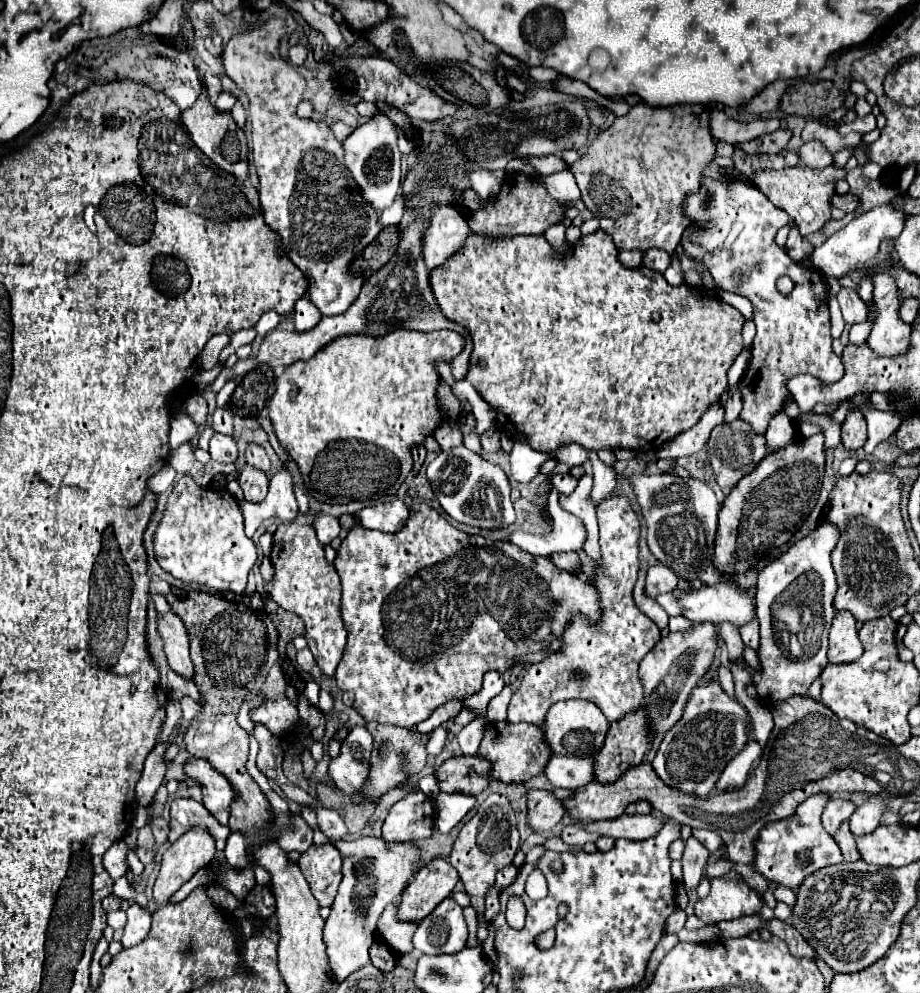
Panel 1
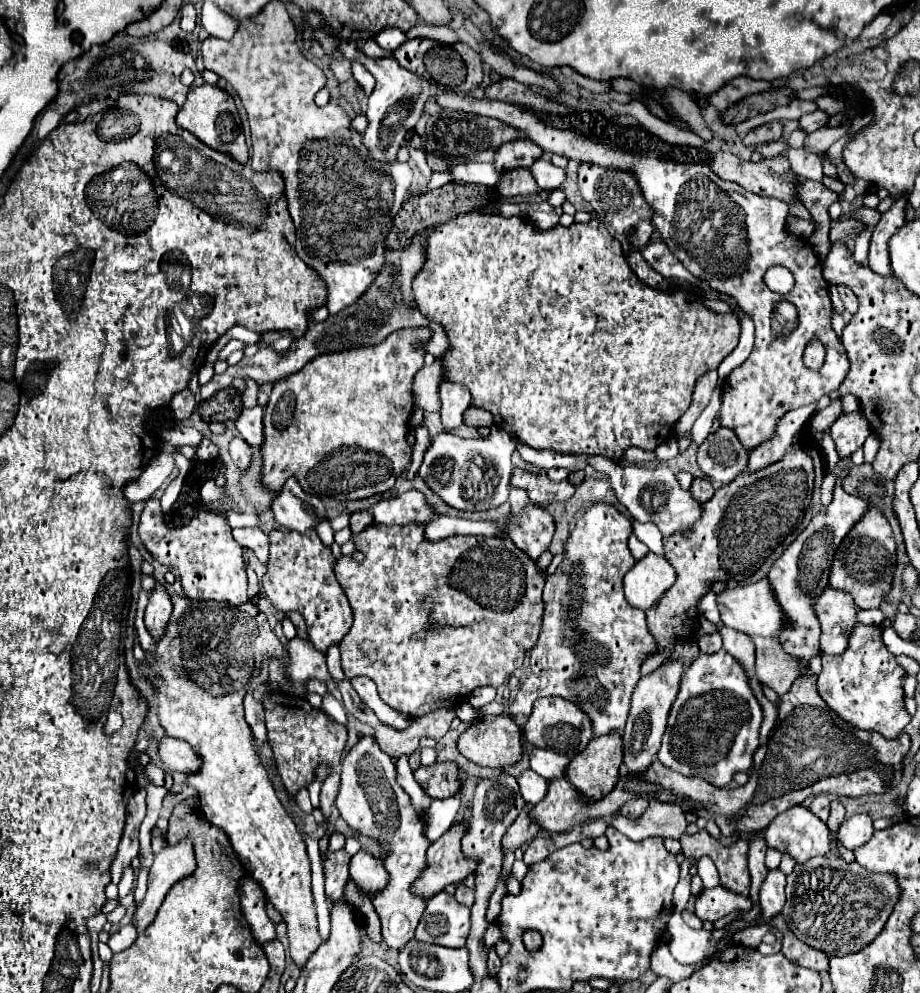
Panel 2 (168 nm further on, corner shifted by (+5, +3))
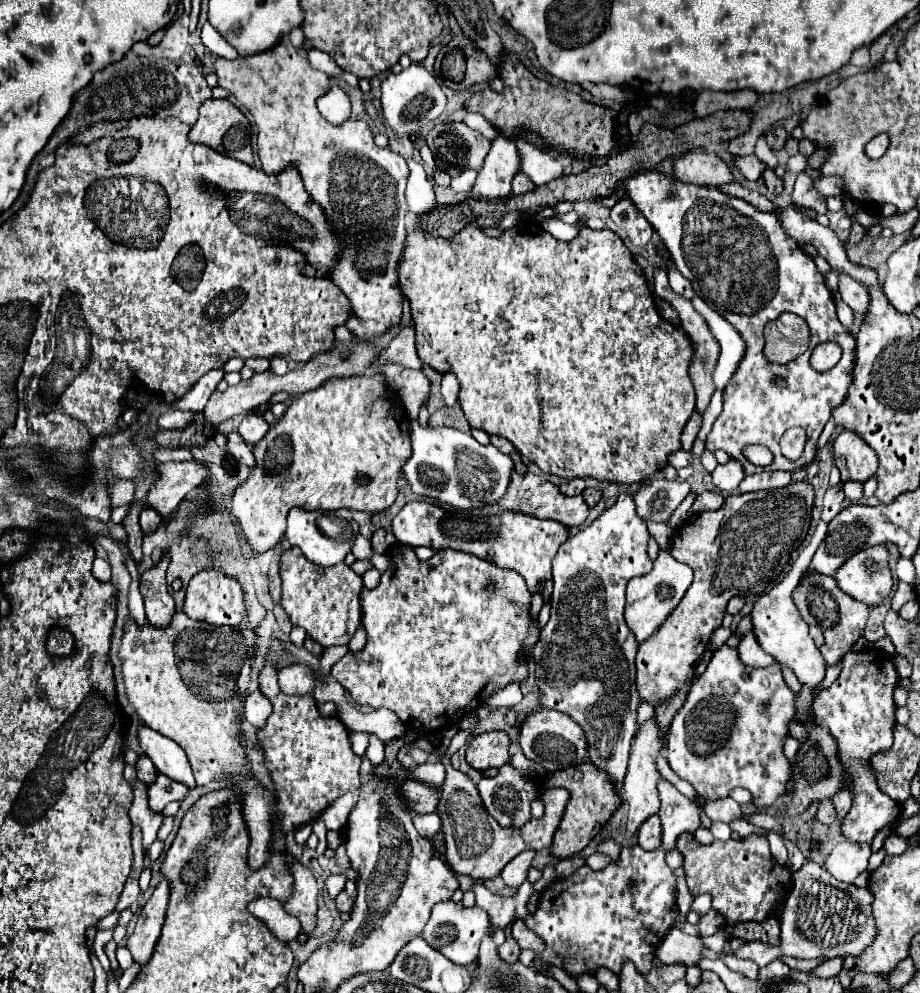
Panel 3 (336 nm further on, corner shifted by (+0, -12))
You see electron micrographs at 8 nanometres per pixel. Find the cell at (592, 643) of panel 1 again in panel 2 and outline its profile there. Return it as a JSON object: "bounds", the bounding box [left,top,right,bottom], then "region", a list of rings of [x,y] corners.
{"bounds":[481,503,657,737],"region":[[[595,503],[591,505],[585,515],[577,521],[575,529],[571,531],[565,547],[565,561],[559,569],[547,579],[543,589],[545,601],[545,615],[543,615],[543,629],[539,635],[539,643],[531,649],[531,675],[521,683],[515,699],[505,705],[493,701],[481,708],[482,715],[511,715],[511,717],[529,717],[535,699],[539,697],[563,697],[575,701],[593,721],[595,737],[605,735],[613,729],[623,731],[625,721],[629,715],[629,701],[633,687],[639,681],[639,671],[645,659],[657,649],[655,637],[651,637],[647,629],[647,617],[641,609],[631,609],[627,605],[623,593],[623,577],[635,563],[629,549],[627,537],[633,531],[631,521],[619,513],[613,505]]]}

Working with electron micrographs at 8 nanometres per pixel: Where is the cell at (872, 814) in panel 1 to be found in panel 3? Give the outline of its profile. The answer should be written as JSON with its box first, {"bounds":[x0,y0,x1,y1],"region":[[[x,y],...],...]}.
{"bounds":[824,840,872,884],"region":[[[846,840],[828,854],[824,866],[836,880],[852,884],[856,876],[866,870],[870,854],[872,850],[868,844],[852,844]]]}

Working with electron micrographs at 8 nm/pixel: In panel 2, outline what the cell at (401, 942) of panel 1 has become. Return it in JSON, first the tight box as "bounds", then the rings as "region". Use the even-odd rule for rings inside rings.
{"bounds":[335,735,431,949],"region":[[[365,735],[341,761],[341,787],[335,801],[341,817],[349,827],[377,839],[387,851],[385,867],[389,871],[389,885],[383,893],[375,895],[375,911],[381,919],[381,933],[389,947],[403,949],[413,939],[415,927],[425,911],[425,901],[409,893],[411,881],[425,869],[425,851],[431,845],[425,837],[423,815],[415,811],[409,795],[395,783],[395,761],[383,753],[373,735]],[[361,769],[361,781],[359,781]]]}

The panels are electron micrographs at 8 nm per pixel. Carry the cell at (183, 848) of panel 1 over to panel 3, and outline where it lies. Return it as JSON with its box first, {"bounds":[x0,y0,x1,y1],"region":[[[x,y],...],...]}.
{"bounds":[126,878,170,966],"region":[[[162,878],[162,882],[156,886],[154,894],[146,902],[146,906],[142,908],[140,918],[136,920],[136,928],[134,928],[132,936],[128,938],[126,946],[132,952],[134,962],[140,964],[140,966],[144,966],[152,958],[154,946],[160,938],[160,930],[162,930],[162,924],[164,924],[168,896],[170,896],[168,880]]]}

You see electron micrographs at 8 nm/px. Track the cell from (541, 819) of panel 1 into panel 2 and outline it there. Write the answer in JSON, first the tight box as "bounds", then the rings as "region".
{"bounds":[503,803,541,851],"region":[[[527,803],[527,805],[521,809],[519,817],[515,819],[515,823],[507,829],[507,833],[505,833],[505,837],[503,837],[503,849],[505,849],[505,851],[507,851],[507,849],[519,849],[523,843],[527,843],[529,839],[533,839],[533,837],[541,831],[541,829],[539,829],[539,823],[537,823],[537,821],[531,821],[529,811],[531,811],[531,805]]]}

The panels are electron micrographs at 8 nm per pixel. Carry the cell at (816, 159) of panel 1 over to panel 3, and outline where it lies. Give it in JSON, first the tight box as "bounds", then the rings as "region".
{"bounds":[792,174,826,214],"region":[[[798,174],[798,180],[794,184],[792,190],[792,204],[806,208],[806,210],[814,210],[816,214],[826,214],[826,200],[814,190],[810,176],[806,174]]]}

